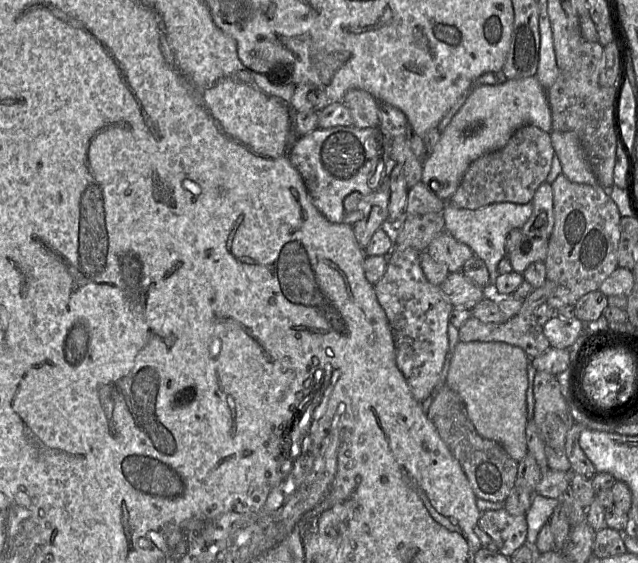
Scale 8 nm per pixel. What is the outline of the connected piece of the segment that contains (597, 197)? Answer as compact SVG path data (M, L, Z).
M563 173L559 174L554 182L551 184L553 189L553 205L554 205L554 227L552 234L548 242L547 257L545 260L546 266L546 279L552 281L560 286L564 286L569 289L573 295L573 300L578 301L582 296L591 291L597 291L600 289L601 284L611 275L611 273L618 268L617 250L620 241L621 230L618 207L609 196L608 190L604 189L600 184L588 185L580 184L570 181Z

